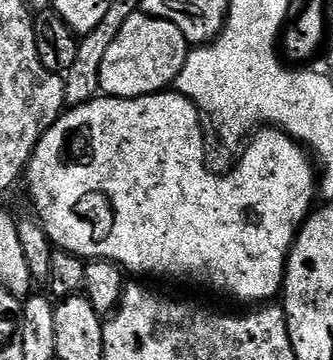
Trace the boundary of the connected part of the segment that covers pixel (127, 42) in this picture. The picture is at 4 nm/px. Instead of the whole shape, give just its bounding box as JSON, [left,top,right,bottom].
[99,16,188,100]

